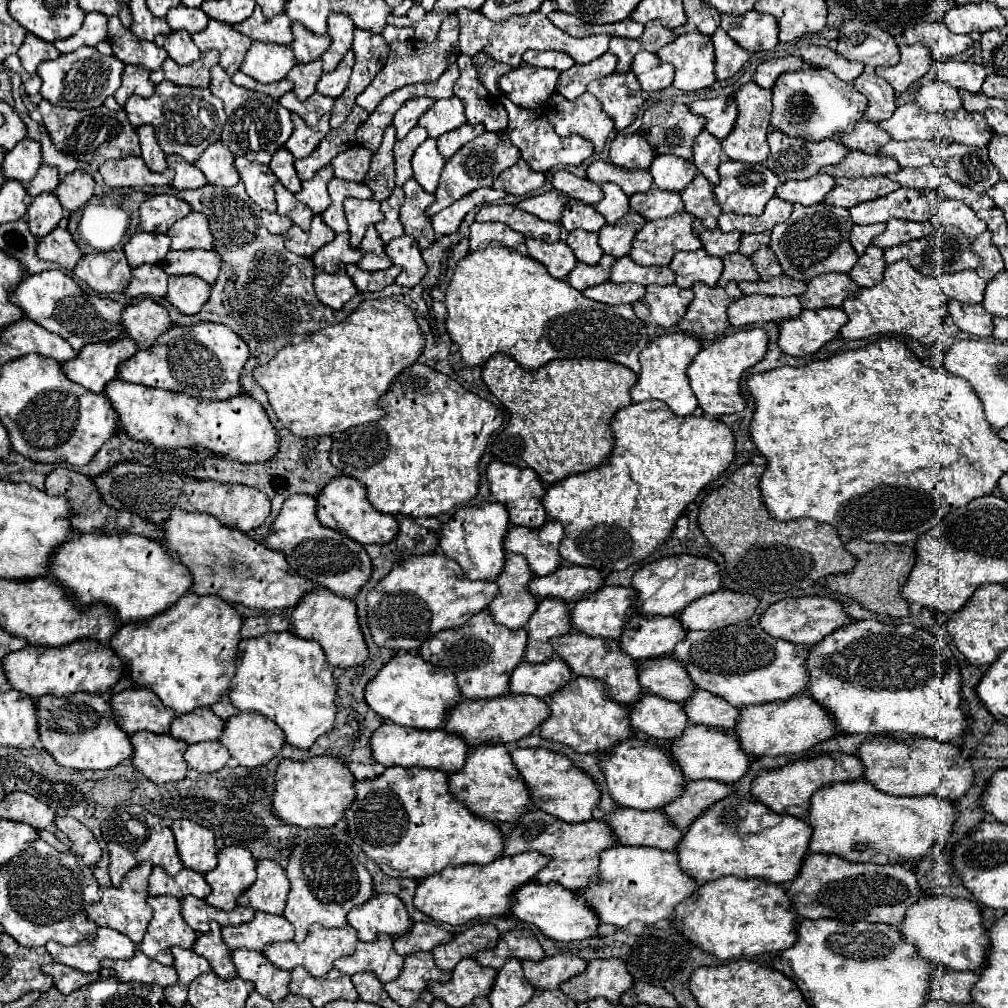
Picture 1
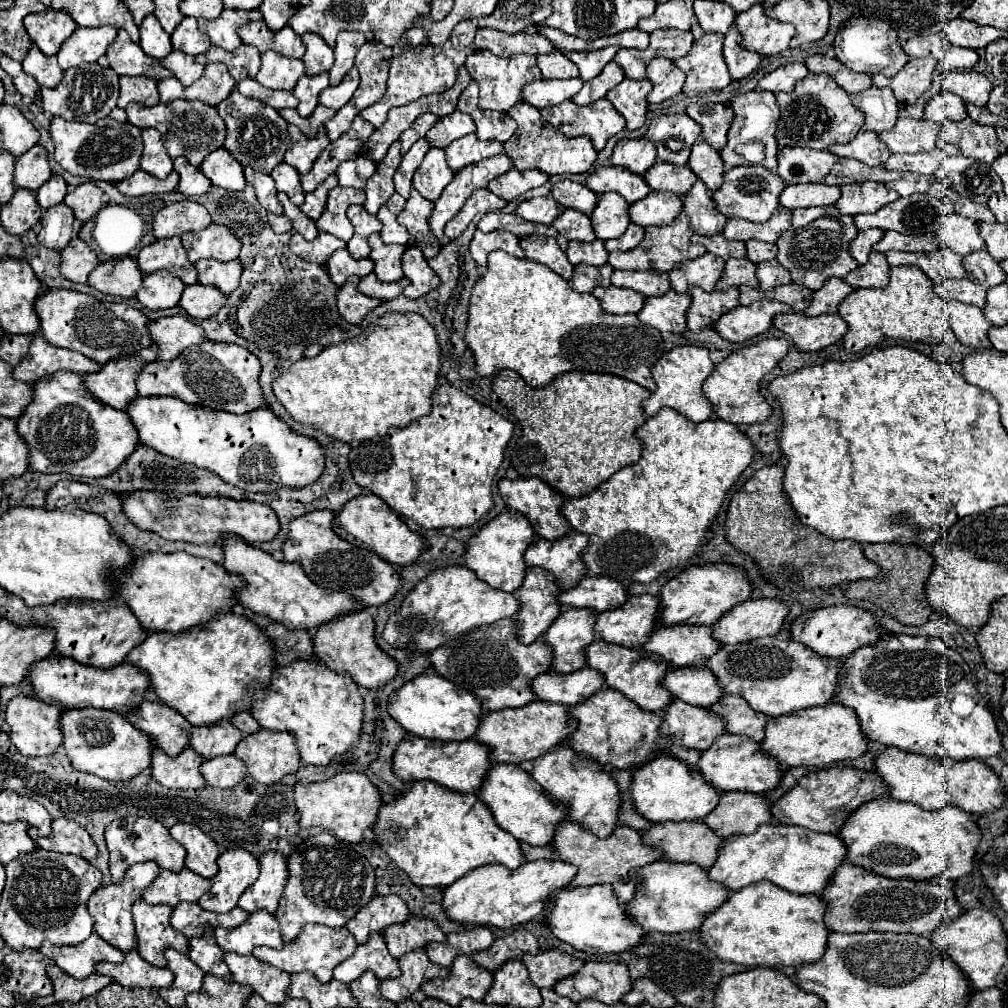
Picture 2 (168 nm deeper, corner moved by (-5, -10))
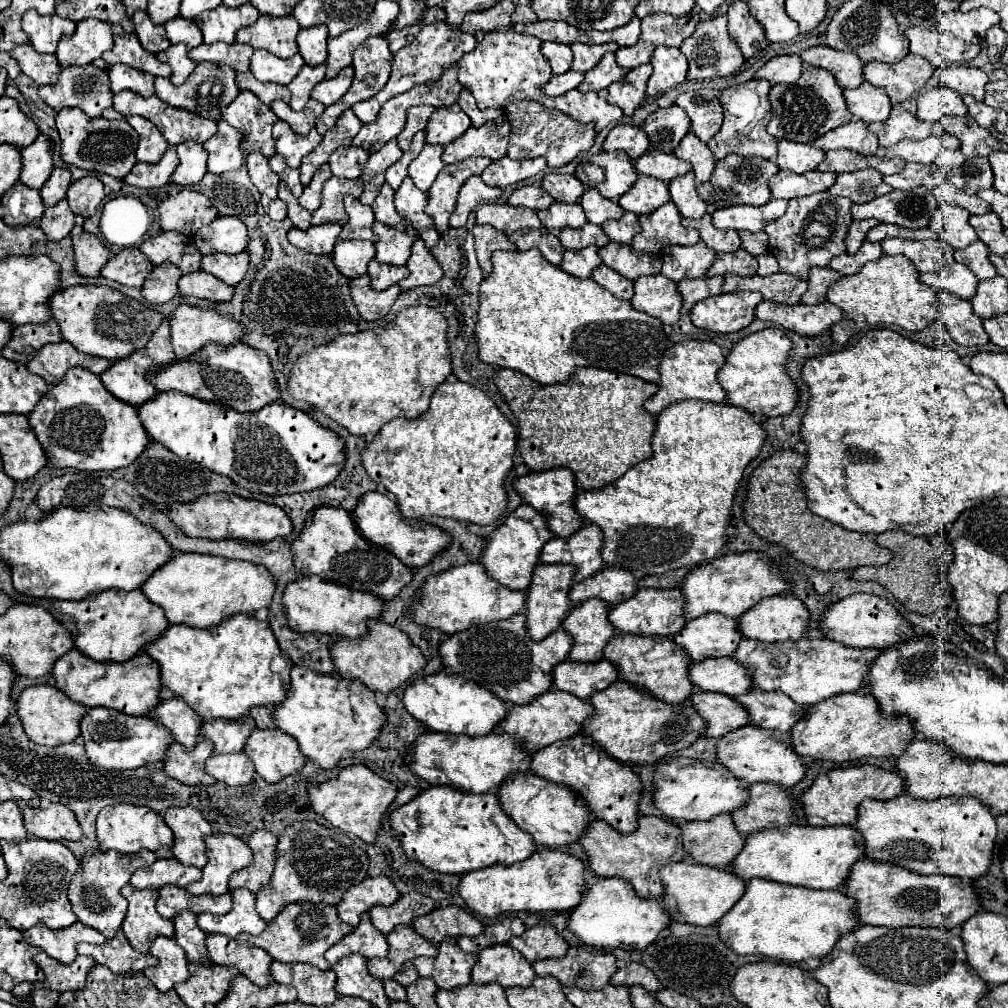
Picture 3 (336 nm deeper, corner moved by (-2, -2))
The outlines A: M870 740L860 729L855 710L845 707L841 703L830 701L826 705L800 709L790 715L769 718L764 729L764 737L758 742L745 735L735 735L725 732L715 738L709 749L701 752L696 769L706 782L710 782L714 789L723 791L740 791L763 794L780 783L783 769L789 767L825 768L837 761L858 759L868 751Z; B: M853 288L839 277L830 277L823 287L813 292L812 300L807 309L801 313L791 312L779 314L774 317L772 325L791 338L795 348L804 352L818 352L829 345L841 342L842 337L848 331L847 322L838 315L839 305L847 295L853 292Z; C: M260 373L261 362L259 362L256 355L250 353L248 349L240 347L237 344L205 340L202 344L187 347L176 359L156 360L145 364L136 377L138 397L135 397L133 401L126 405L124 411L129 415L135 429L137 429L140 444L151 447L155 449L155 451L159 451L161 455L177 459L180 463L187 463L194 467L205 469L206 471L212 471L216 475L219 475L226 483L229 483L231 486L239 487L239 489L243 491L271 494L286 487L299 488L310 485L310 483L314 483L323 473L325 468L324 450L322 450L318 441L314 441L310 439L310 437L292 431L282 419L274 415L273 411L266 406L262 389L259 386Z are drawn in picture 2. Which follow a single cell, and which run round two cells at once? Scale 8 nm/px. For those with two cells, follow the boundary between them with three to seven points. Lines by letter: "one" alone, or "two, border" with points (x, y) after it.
A: two, border (760, 742), (760, 748), (771, 756), (782, 769)
B: two, border (801, 312), (808, 316), (815, 316), (823, 312), (837, 314)
C: two, border (138, 395), (174, 396), (191, 404), (237, 414), (265, 406)

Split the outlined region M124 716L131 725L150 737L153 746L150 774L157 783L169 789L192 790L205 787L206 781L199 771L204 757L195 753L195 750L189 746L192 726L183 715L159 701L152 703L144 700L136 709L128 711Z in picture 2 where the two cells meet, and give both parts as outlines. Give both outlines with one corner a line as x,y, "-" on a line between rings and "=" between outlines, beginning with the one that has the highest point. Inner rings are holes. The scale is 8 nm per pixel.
159,701
140,702
125,719
150,737
153,747
159,747
168,757
175,757
189,746
192,726
183,715
=
188,746
175,757
168,757
159,747
152,748
150,774
157,783
169,789
200,789
206,781
199,771
204,757

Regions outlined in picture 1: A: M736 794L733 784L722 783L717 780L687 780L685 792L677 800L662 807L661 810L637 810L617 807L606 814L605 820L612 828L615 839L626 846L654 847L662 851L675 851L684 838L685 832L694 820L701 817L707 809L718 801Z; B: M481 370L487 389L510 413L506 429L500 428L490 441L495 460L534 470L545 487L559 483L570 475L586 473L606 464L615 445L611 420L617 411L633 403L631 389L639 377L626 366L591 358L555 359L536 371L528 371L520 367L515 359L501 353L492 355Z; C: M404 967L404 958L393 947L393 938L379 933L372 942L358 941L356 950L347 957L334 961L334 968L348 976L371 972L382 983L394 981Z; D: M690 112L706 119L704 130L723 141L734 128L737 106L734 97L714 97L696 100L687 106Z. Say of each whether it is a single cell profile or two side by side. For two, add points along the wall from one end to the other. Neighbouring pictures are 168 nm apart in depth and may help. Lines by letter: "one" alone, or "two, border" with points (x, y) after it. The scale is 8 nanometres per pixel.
A: two, border (660, 811), (672, 821), (684, 832)
B: one
C: one
D: one

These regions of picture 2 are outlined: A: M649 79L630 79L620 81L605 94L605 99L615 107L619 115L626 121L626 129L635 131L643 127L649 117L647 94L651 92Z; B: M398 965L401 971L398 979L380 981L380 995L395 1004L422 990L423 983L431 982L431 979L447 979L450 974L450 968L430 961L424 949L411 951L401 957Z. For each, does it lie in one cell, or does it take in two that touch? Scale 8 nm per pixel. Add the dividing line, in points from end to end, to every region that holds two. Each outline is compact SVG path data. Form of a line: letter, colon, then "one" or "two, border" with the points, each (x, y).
A: one
B: one

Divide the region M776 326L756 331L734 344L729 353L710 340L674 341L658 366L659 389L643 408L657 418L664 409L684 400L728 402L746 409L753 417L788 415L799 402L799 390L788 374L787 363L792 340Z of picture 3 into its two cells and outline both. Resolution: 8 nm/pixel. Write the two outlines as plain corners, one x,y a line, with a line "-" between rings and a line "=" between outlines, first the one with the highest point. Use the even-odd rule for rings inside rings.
776,326
756,331
743,337
727,353
718,381
726,391
725,402
746,409
753,417
781,417
788,415
799,402
799,390
792,376
788,374
787,363
792,340
=
681,340
674,341
666,350
658,366
660,375
659,389
650,397
643,408
657,418
664,409
684,400
710,401
723,403
727,399
726,391
720,386
718,372
724,366
727,353
717,343
710,340

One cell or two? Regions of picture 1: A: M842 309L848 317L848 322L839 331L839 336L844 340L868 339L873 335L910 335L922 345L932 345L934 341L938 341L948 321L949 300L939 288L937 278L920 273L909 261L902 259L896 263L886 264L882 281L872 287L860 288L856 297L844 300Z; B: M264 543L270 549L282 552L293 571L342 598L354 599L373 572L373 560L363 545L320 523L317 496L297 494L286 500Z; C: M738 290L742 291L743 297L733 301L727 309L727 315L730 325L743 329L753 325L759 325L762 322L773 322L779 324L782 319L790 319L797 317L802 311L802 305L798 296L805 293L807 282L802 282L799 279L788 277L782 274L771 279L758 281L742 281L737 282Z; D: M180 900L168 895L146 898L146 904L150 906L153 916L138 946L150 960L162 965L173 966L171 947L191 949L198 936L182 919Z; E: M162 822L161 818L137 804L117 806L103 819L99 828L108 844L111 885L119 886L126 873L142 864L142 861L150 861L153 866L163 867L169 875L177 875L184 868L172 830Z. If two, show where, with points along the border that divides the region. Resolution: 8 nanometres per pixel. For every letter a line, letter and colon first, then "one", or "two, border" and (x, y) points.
A: one
B: one
C: two, border (743, 296), (749, 294), (768, 294), (780, 296), (795, 295), (797, 297)
D: one
E: one

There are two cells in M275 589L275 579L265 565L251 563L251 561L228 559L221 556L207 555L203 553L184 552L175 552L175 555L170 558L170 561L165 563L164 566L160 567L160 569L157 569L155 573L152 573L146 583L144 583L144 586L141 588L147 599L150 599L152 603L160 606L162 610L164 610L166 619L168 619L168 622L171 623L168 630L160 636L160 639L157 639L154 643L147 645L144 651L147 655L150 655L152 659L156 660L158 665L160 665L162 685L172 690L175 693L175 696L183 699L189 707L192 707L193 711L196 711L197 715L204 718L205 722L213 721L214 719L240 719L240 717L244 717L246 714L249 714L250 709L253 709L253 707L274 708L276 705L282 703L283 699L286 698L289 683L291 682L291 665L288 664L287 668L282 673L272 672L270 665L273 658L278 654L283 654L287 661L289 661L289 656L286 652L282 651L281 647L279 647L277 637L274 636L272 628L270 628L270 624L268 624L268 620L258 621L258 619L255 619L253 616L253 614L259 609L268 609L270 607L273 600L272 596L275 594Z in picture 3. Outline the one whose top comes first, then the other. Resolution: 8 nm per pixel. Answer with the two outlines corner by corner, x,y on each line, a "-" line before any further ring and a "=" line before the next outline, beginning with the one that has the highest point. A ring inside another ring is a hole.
175,552
141,588
147,599
164,610
168,622
196,629
211,629
233,615
253,615
259,609
268,609
275,589
275,579
265,565
184,552
=
236,614
211,629
196,629
184,624
171,624
160,639
150,643
144,650
147,655
160,665
161,682
164,687
172,690
175,696
183,699
204,721
214,719
235,720
249,714
253,707
276,707
282,703
288,694
291,682
291,665
282,673
271,671
273,658
283,654
289,661
289,656
279,647
268,620
258,621
253,615

